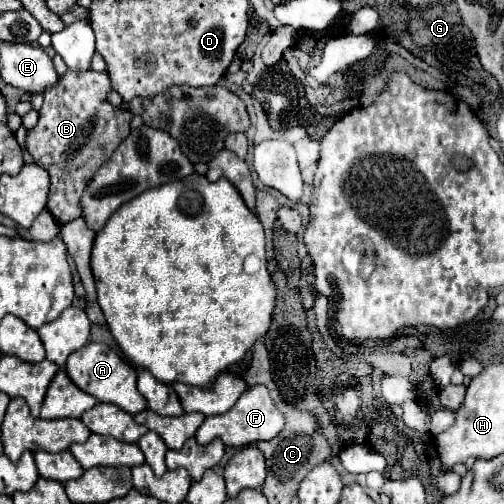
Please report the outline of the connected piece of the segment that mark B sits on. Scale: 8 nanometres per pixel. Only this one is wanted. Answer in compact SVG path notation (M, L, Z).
M92 68L68 70L52 88L42 92L44 104L40 108L40 120L26 134L26 150L32 154L34 162L50 174L50 196L46 208L60 224L80 216L80 192L86 188L96 168L130 134L132 114L114 108L106 100L110 88L106 72L96 72Z

